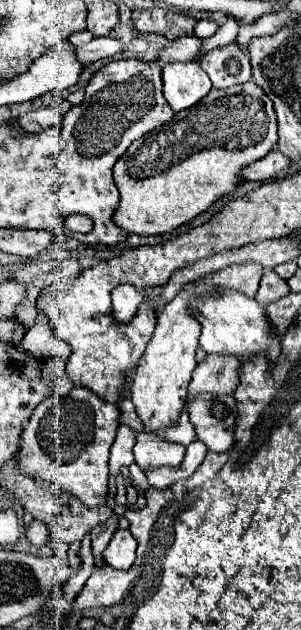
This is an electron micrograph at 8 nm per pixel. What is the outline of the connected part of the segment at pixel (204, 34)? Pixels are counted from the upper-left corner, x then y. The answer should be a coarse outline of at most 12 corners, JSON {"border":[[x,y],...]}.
{"border":[[200,20],[194,26],[194,36],[210,38],[218,26],[214,22]]}

